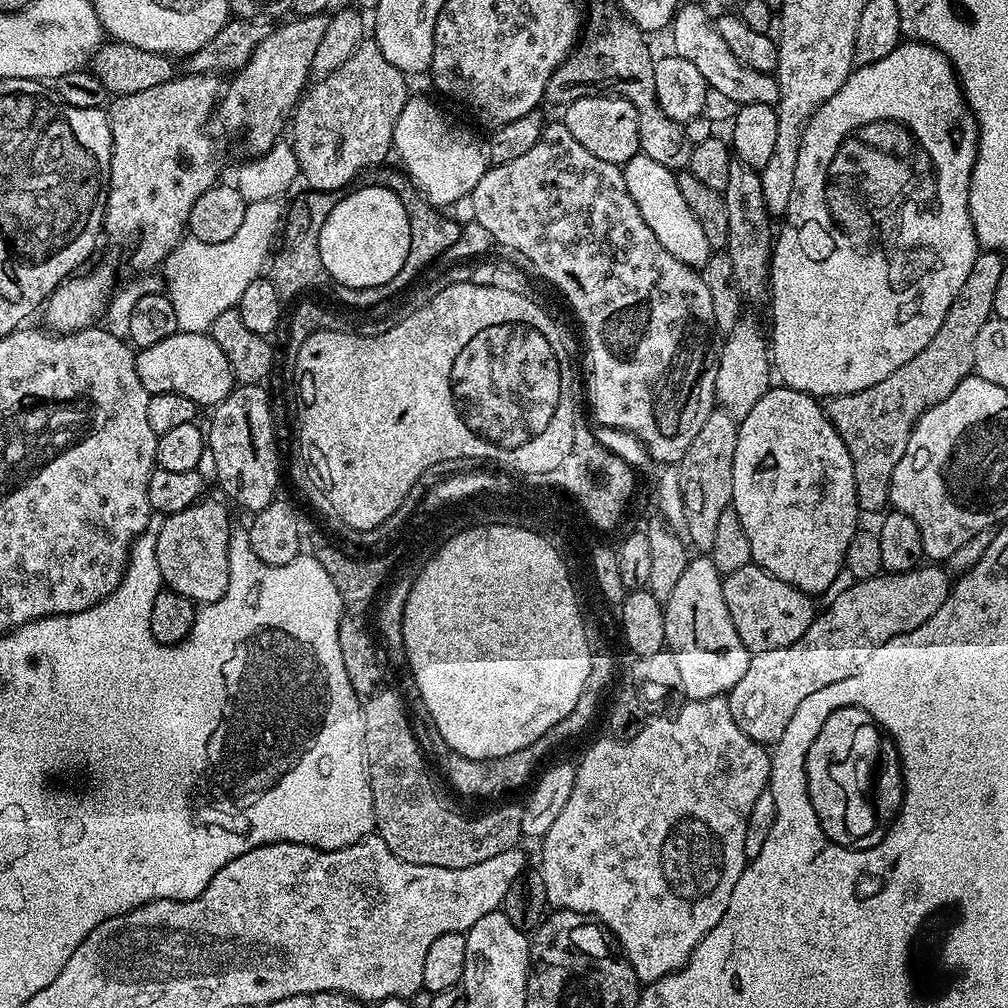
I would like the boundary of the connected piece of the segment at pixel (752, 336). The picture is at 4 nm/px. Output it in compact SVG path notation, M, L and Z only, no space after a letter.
M741 318L732 332L723 337L719 345L720 361L716 371L716 404L729 414L742 418L754 410L754 402L762 398L770 387L770 346L766 336L754 321Z

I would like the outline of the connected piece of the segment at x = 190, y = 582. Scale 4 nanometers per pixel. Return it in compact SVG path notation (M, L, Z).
M201 498L196 503L186 506L186 510L178 510L178 514L163 517L160 520L160 528L155 532L161 581L171 591L182 594L197 606L218 602L218 598L222 598L226 594L228 575L230 574L228 551L230 550L230 538L234 531L234 525L228 521L229 505L227 503L224 503L225 505L219 504L216 500L208 499Z

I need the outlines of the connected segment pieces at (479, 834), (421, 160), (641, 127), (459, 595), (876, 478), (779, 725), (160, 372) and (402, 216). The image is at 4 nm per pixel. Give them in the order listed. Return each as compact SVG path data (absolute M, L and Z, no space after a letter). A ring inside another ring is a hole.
M341 619L338 646L342 650L342 662L346 665L346 678L350 678L350 686L354 686L358 706L364 715L364 761L368 767L370 794L376 815L375 835L380 836L393 854L402 858L402 862L418 866L478 866L478 862L486 862L486 858L506 854L506 850L517 847L524 836L524 809L519 803L504 804L485 816L467 820L451 812L440 801L424 765L425 749L422 744L420 749L412 733L409 705L404 705L399 690L392 685L383 650L376 645L367 626L356 620L359 619Z
M416 94L409 95L402 114L398 114L392 143L395 155L400 155L404 163L403 171L428 201L441 210L447 209L447 204L459 205L463 196L471 197L474 186L478 186L482 174L490 167L485 145L476 141L474 133L455 128L438 105Z
M615 3L596 4L586 12L586 28L592 33L583 37L582 43L572 49L572 55L561 62L558 70L550 74L550 82L546 82L544 100L547 103L567 106L570 102L578 102L578 98L590 98L591 96L620 96L634 110L638 110L638 134L640 135L640 151L646 158L654 158L661 166L666 166L673 170L687 169L690 162L693 144L690 138L686 138L684 125L674 118L665 114L656 98L654 90L654 66L656 60L652 56L652 48L647 44L645 33L641 32L638 26L634 26L632 21L620 11Z
M480 528L480 532L464 532L464 536L456 536L432 564L428 564L428 572L417 574L410 596L406 599L404 613L399 617L400 636L404 639L404 652L408 655L408 668L416 679L420 690L419 703L426 706L432 722L436 722L435 731L444 739L445 745L457 756L465 756L471 760L493 760L506 754L514 754L514 750L522 750L530 746L546 730L550 730L574 706L578 706L578 698L586 686L586 678L590 670L590 649L586 644L585 631L580 624L580 616L576 616L576 602L572 601L572 588L568 588L568 576L564 576L564 564L556 560L556 552L544 544L544 540L536 540L532 532L516 532L513 528Z
M981 251L976 257L974 266L970 266L970 275L966 277L966 283L962 290L958 290L958 298L950 302L950 310L942 322L942 330L926 342L926 347L906 366L898 366L894 374L882 378L882 382L874 382L866 390L858 390L854 394L838 394L827 397L822 407L826 418L838 430L842 442L846 442L846 450L850 450L850 458L854 462L854 482L856 483L856 501L860 503L861 513L876 512L880 507L888 504L888 483L894 474L894 466L898 466L902 454L906 454L906 442L910 442L912 427L930 410L930 406L938 406L942 398L950 398L950 393L958 382L974 372L974 342L978 342L978 330L986 326L986 322L993 319L994 313L994 289L998 286L998 277L1006 266L1006 260L999 252Z
M921 566L909 572L884 572L869 580L857 580L850 586L850 590L842 590L834 602L830 602L810 622L810 630L785 648L778 650L766 650L757 652L751 657L746 666L746 674L727 693L730 714L734 714L734 722L738 722L738 730L746 734L752 740L765 746L775 746L786 731L786 722L794 718L794 710L802 706L802 701L822 686L830 686L834 682L842 682L842 678L850 678L850 674L858 674L862 666L882 646L882 642L890 642L898 634L906 634L910 630L918 630L926 618L934 618L938 614L938 606L946 602L950 591L949 573L940 566Z
M178 330L170 338L154 342L154 346L139 349L135 357L138 378L142 378L142 386L150 394L177 392L198 406L215 406L232 393L234 377L230 362L226 362L226 354L222 354L211 334Z
M365 184L365 188L353 187L347 194L341 195L321 228L320 252L325 273L333 276L342 287L353 290L388 284L390 278L402 270L402 262L406 262L410 254L410 218L406 218L406 206L402 206L394 190L381 184Z

